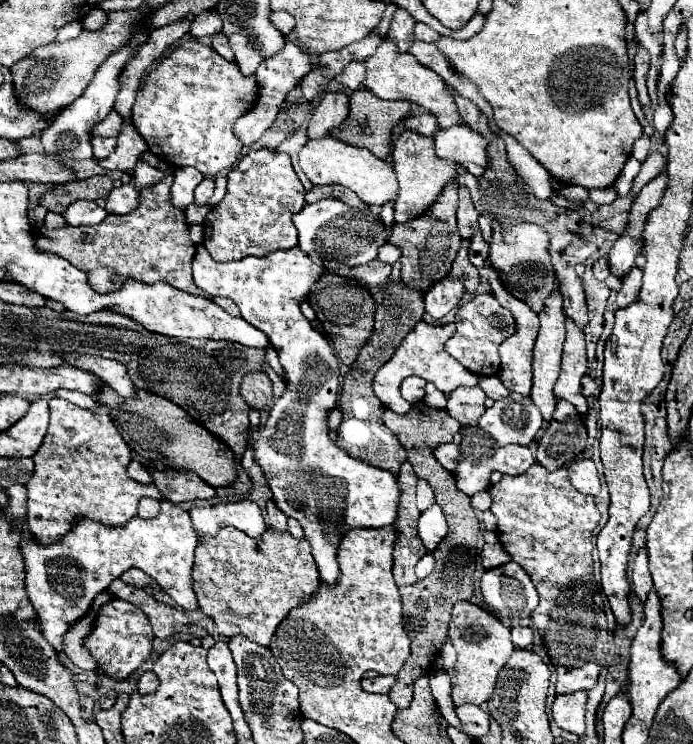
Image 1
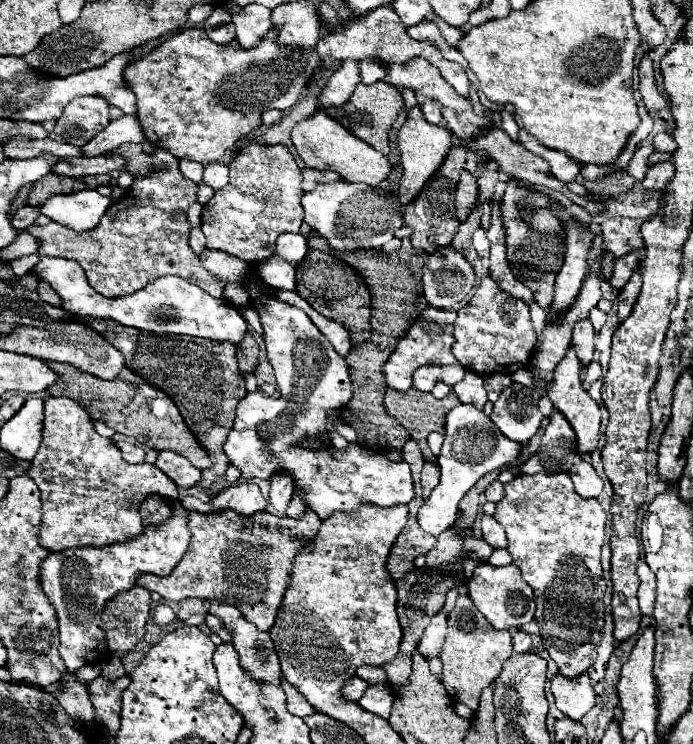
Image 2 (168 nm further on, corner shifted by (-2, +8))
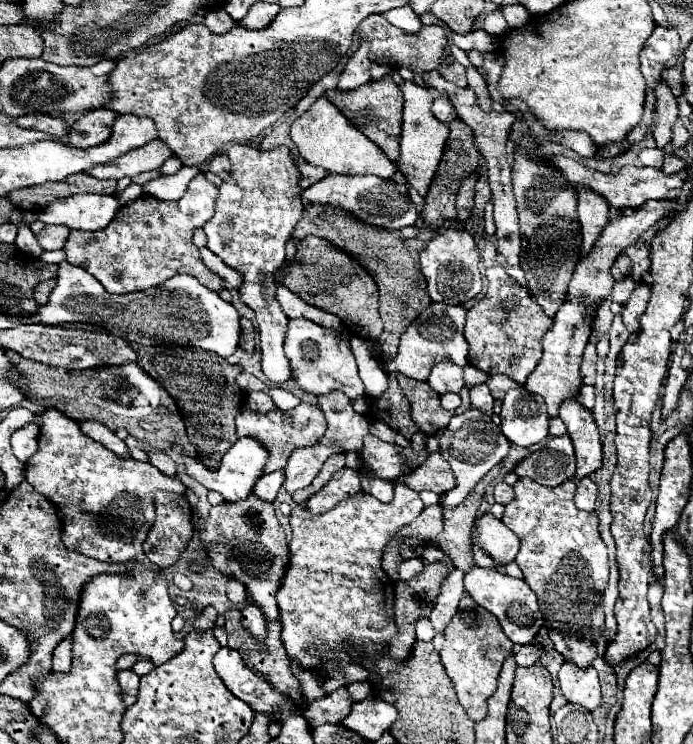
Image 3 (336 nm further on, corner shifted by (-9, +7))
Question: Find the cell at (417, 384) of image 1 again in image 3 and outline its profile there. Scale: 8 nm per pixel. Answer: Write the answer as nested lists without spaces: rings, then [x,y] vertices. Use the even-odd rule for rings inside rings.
[[[442,361],[438,365],[434,365],[430,377],[428,377],[428,385],[438,391],[438,393],[458,393],[464,387],[464,379],[462,379],[462,367],[454,365],[452,361]]]

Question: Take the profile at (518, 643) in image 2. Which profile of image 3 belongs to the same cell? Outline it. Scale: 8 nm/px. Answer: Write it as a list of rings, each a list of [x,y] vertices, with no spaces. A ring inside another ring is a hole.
[[[522,645],[514,649],[514,659],[520,667],[530,667],[540,659],[540,649],[536,645]]]

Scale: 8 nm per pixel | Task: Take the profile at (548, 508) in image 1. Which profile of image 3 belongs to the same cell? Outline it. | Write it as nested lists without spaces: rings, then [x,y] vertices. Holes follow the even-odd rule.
[[[518,479],[514,483],[516,497],[506,505],[502,521],[520,537],[520,551],[516,563],[524,573],[524,581],[536,593],[544,627],[554,643],[554,649],[566,659],[574,661],[580,669],[586,669],[596,657],[596,639],[604,629],[604,611],[602,611],[602,591],[609,579],[608,547],[598,533],[598,515],[596,511],[580,511],[574,505],[574,481],[568,479],[558,487],[542,487],[532,479]]]

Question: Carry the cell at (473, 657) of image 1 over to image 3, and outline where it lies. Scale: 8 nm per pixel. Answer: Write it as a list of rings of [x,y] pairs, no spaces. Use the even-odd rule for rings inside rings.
[[[464,597],[460,601],[460,607],[452,621],[448,623],[446,631],[446,641],[440,649],[442,665],[446,673],[450,675],[458,701],[466,709],[468,717],[474,721],[480,721],[486,717],[486,707],[488,707],[488,697],[496,689],[496,679],[502,669],[502,663],[506,655],[512,651],[512,641],[504,635],[498,619],[480,607],[472,597]]]

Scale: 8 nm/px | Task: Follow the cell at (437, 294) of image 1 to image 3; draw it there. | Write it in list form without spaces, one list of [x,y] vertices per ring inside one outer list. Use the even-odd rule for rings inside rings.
[[[442,229],[420,253],[420,271],[428,285],[432,301],[446,305],[464,305],[482,289],[482,275],[478,269],[480,251],[474,237],[464,229]]]

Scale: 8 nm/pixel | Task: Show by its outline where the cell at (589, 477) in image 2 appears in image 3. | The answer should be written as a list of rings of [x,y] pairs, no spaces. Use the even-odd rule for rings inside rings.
[[[584,477],[576,485],[578,485],[576,495],[574,495],[576,507],[582,511],[594,511],[594,507],[596,507],[596,483],[590,481],[588,477]]]

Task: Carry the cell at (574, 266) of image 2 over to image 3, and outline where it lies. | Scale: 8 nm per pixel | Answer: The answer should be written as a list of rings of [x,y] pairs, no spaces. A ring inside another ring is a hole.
[[[578,189],[578,215],[582,225],[582,257],[590,253],[596,239],[600,237],[602,229],[608,223],[608,211],[610,205],[606,205],[606,199],[602,195],[596,195],[588,189]]]

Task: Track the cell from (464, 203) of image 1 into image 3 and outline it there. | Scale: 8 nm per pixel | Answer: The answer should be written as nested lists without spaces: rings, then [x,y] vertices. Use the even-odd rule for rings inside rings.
[[[476,175],[468,177],[462,187],[458,189],[458,195],[456,195],[456,209],[458,209],[458,221],[464,223],[468,217],[470,217],[470,211],[474,207],[474,185],[476,185]]]

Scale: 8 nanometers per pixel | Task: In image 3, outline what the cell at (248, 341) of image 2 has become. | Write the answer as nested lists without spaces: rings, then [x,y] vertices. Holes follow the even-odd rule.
[[[242,317],[240,319],[240,327],[242,327],[242,335],[240,335],[240,347],[248,353],[254,353],[254,325],[250,319]]]

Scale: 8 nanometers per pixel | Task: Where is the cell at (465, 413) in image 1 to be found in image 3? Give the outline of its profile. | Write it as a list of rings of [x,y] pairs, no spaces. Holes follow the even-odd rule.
[[[474,385],[470,389],[470,399],[472,399],[472,407],[486,413],[486,415],[492,415],[492,405],[494,405],[494,397],[490,395],[490,389],[486,385]]]

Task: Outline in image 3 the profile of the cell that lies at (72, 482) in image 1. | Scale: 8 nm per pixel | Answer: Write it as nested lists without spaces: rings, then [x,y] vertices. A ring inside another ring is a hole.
[[[54,407],[42,413],[38,451],[26,461],[26,481],[58,507],[60,517],[64,521],[62,541],[68,549],[74,549],[98,561],[116,561],[116,563],[146,561],[146,565],[150,565],[152,569],[156,569],[156,565],[144,555],[142,543],[154,523],[154,493],[160,489],[170,493],[186,491],[186,487],[178,477],[168,477],[150,463],[116,457],[104,445],[92,441],[90,437],[84,437],[84,433],[78,429],[74,419],[66,417]]]

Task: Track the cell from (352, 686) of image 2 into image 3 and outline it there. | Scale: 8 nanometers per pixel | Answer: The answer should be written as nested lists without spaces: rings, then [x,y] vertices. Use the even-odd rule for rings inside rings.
[[[338,687],[334,693],[308,703],[306,709],[302,711],[302,715],[306,717],[306,721],[310,721],[310,727],[318,727],[324,723],[342,721],[342,717],[346,717],[346,713],[350,713],[350,707],[352,707],[352,699],[350,699],[346,687]]]

